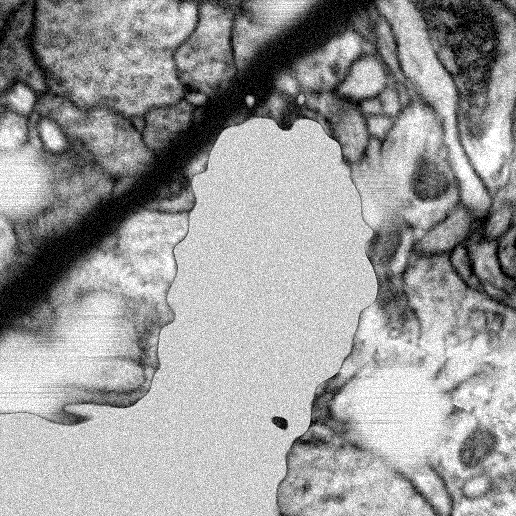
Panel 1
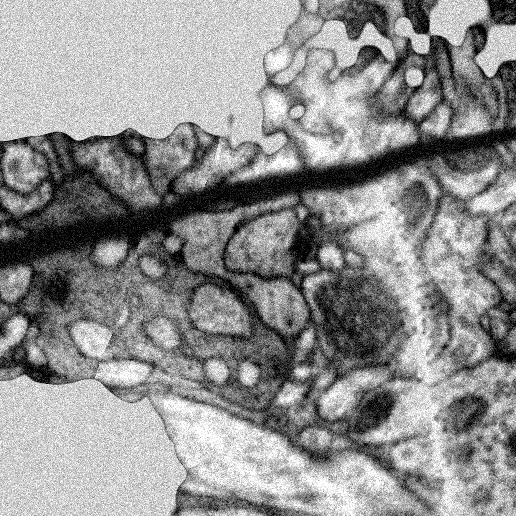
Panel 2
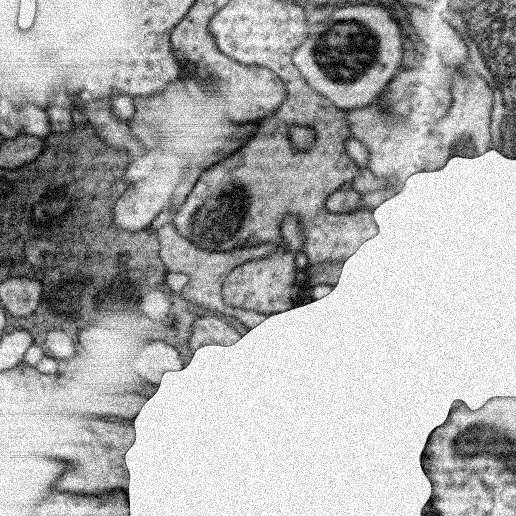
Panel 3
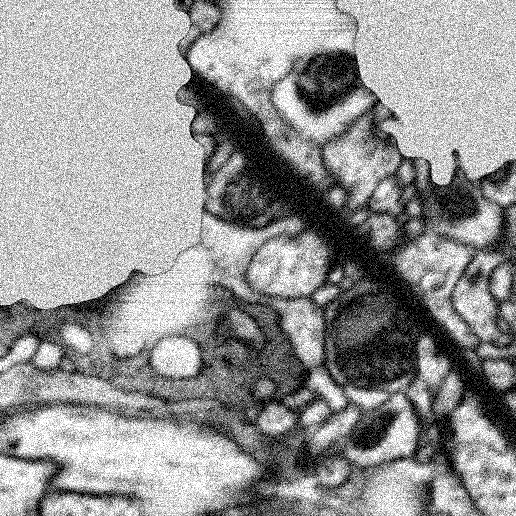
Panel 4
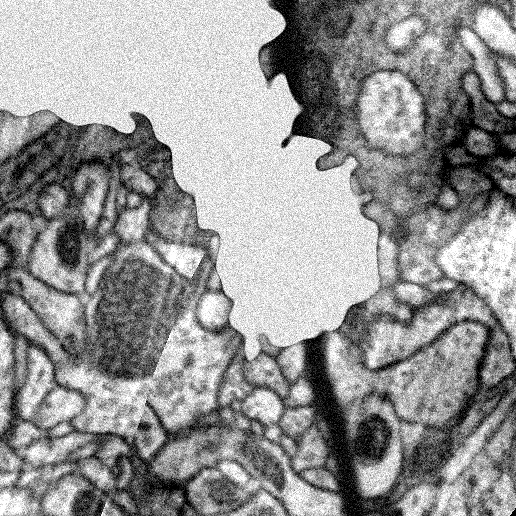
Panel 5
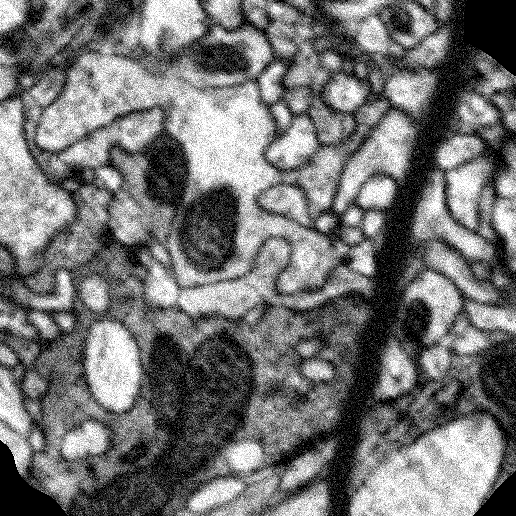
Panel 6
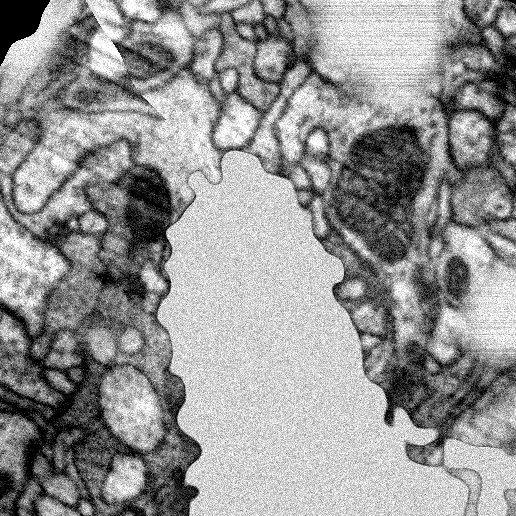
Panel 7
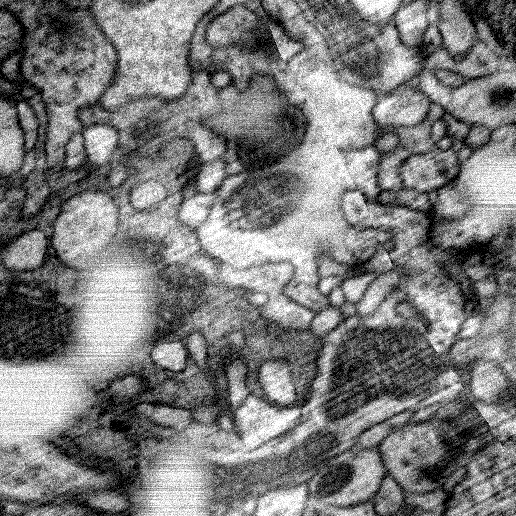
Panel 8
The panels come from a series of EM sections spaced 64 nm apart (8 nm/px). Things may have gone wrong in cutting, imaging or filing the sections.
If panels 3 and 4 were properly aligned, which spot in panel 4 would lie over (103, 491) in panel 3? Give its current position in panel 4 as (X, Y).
(116, 486)

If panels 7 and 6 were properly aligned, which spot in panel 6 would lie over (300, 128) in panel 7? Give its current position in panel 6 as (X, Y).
(367, 163)

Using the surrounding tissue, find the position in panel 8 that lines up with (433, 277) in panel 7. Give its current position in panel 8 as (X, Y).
(327, 454)

